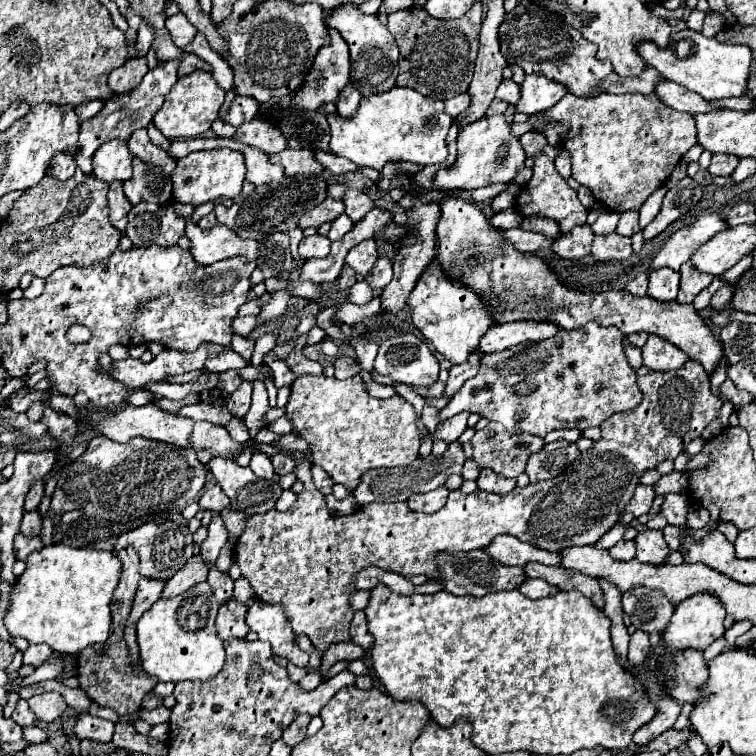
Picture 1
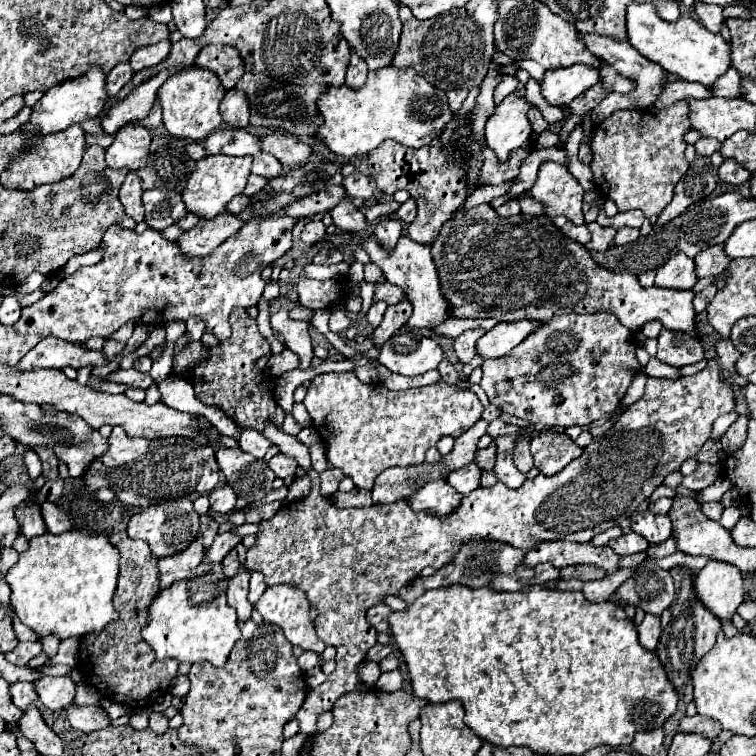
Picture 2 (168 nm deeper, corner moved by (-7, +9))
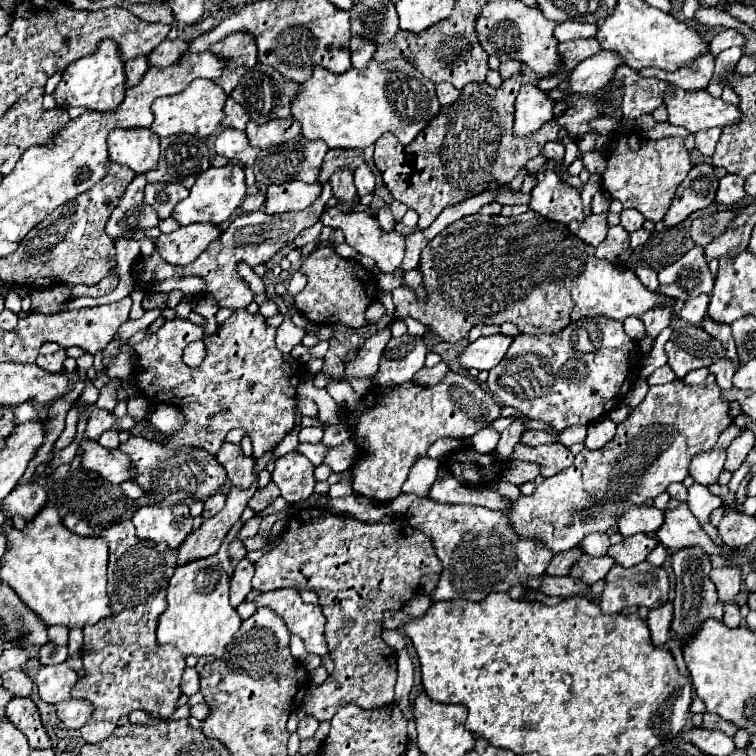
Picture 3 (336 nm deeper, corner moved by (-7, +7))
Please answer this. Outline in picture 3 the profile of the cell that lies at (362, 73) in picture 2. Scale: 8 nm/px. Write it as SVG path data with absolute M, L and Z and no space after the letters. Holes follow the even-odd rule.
M351 39L351 63L357 71L365 71L369 67L369 61L373 59L375 47L371 43L363 43L363 39Z

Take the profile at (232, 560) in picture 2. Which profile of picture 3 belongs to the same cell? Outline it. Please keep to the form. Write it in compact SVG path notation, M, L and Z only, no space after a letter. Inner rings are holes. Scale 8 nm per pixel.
M233 541L231 545L229 545L229 561L231 561L231 565L235 567L243 557L245 557L245 547L243 547L243 543L241 541Z

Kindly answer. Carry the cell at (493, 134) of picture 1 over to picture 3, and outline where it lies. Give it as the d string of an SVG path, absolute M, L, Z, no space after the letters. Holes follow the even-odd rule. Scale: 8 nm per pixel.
M527 83L521 85L519 95L515 99L515 121L513 121L513 135L525 137L545 123L553 119L553 101L547 97L545 91L537 89L535 85Z

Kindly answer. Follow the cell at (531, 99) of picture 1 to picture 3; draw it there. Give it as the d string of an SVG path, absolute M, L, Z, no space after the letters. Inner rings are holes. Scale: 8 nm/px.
M599 51L593 57L581 61L575 69L571 69L567 77L567 91L573 95L595 95L601 91L613 77L617 65L623 61L619 55L611 55L611 51Z

